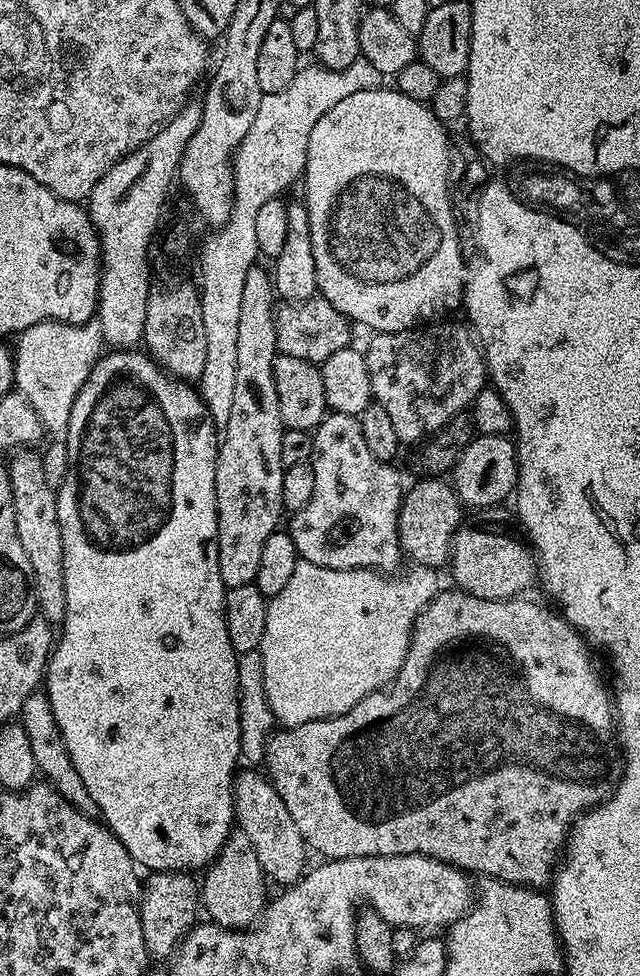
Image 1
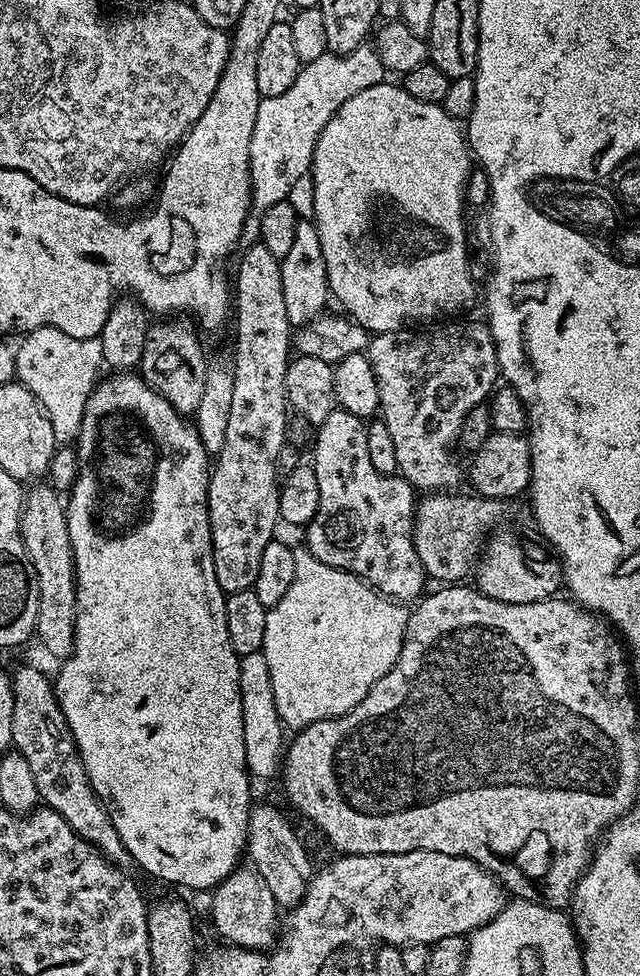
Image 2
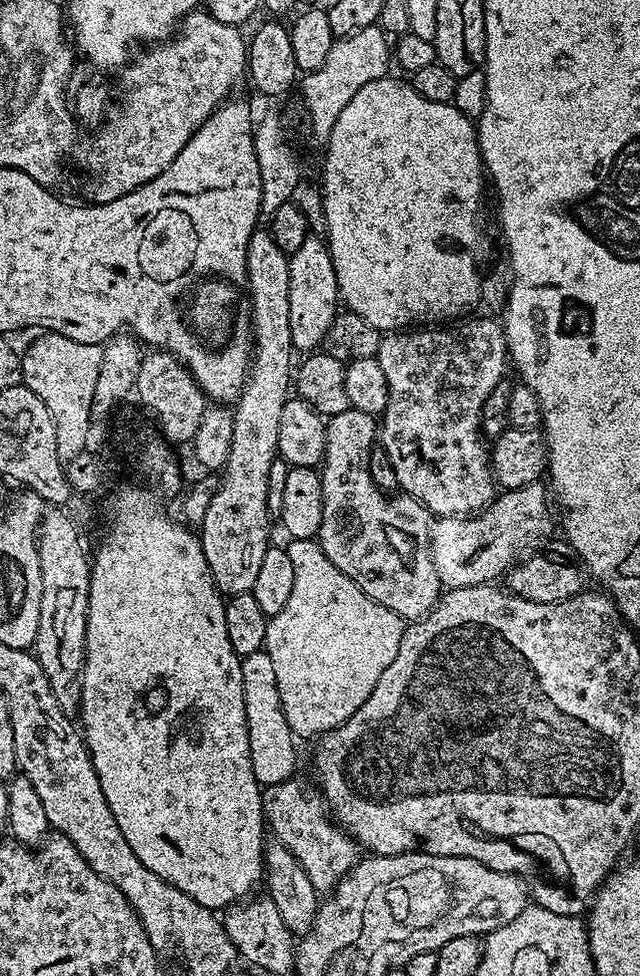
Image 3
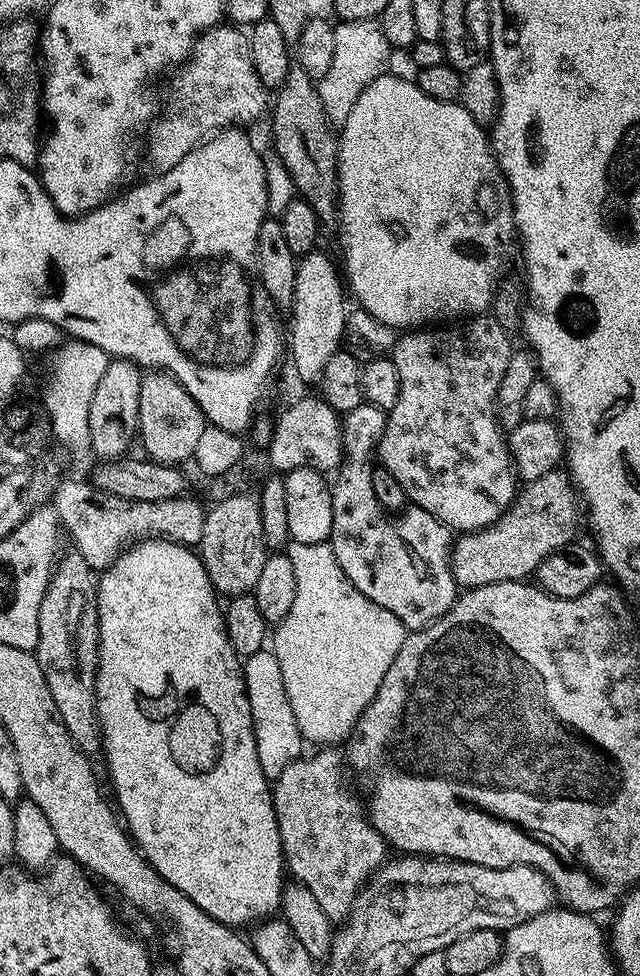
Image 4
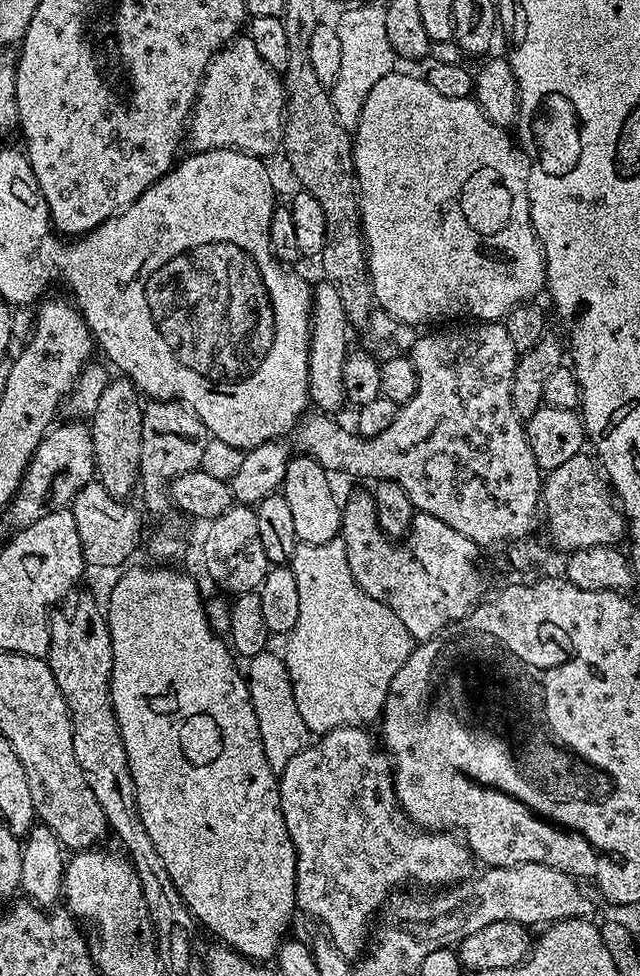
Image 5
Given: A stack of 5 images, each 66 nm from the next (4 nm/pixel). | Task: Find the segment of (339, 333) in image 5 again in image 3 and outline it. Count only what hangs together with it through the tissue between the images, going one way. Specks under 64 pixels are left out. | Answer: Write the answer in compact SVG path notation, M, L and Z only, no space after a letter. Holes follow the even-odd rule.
M310 234L301 248L289 256L290 266L290 338L293 349L300 354L311 354L327 341L341 303L338 278L330 258L327 239Z

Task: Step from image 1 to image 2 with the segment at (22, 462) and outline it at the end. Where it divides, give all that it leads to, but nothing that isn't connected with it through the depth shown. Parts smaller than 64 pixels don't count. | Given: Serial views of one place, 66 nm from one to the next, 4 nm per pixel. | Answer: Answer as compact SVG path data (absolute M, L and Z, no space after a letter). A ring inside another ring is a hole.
M36 482L27 489L20 515L20 533L26 554L38 578L38 618L35 635L52 656L63 658L72 653L76 629L76 567L70 546L68 509L61 493L48 482Z

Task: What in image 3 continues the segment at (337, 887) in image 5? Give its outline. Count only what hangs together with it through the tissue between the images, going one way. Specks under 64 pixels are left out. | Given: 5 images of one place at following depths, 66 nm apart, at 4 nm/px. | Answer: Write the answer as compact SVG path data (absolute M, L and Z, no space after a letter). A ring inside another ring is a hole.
M291 778L263 789L264 819L271 833L273 830L276 834L275 839L298 858L302 870L306 870L317 893L328 894L356 864L358 845L355 839L332 819L328 802L323 795L311 783L303 784L298 779Z

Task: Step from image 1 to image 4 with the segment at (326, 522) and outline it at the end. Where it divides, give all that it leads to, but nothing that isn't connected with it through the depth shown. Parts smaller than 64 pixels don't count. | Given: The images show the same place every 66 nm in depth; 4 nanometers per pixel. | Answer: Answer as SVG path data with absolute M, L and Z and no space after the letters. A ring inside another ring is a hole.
M367 402L354 406L354 410L343 413L340 421L340 437L344 443L344 458L331 481L332 521L327 543L334 550L334 558L338 558L338 566L354 582L370 602L378 602L394 618L403 622L405 629L415 630L433 624L450 606L458 595L458 585L452 573L452 545L454 533L447 528L434 514L426 514L426 510L415 506L403 509L395 518L384 511L374 494L372 469L374 457L377 455L380 439L388 425L388 412L385 409Z

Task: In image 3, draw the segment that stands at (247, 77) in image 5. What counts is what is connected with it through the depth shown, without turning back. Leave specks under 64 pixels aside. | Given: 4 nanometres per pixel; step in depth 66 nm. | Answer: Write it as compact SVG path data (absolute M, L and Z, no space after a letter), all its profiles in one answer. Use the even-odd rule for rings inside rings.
M197 10L191 12L189 16L185 16L180 21L175 32L171 37L163 42L158 42L144 52L140 57L133 59L119 73L120 76L120 109L116 112L112 124L108 124L93 140L88 140L76 152L76 160L82 167L88 171L88 185L85 186L84 192L89 201L94 204L105 204L106 202L114 202L118 198L122 198L127 192L133 192L138 186L142 186L146 182L150 182L154 178L158 178L158 174L162 174L162 170L166 170L166 166L170 166L170 162L174 162L174 158L178 158L178 154L182 154L182 150L186 146L186 142L190 142L190 138L202 126L202 122L206 122L206 118L210 118L210 114L214 114L214 110L219 108L225 100L233 95L232 87L241 79L245 79L248 71L248 40L243 36L241 29L235 24L227 24L226 22L218 22L218 18L214 18L207 10Z

